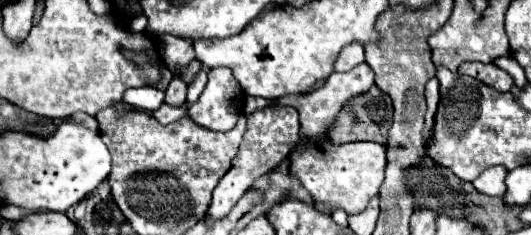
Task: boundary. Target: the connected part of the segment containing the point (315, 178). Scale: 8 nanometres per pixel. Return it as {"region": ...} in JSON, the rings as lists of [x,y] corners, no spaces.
{"region":[[[360,63],[346,73],[332,73],[326,85],[318,91],[304,95],[280,97],[278,105],[292,105],[300,113],[300,143],[290,153],[290,171],[300,179],[302,187],[312,195],[318,211],[332,215],[332,209],[344,209],[348,215],[356,215],[366,209],[370,197],[378,195],[384,179],[386,149],[372,141],[356,141],[334,145],[326,137],[326,127],[332,123],[342,105],[360,93],[366,93],[374,83],[374,73],[368,63]]]}

